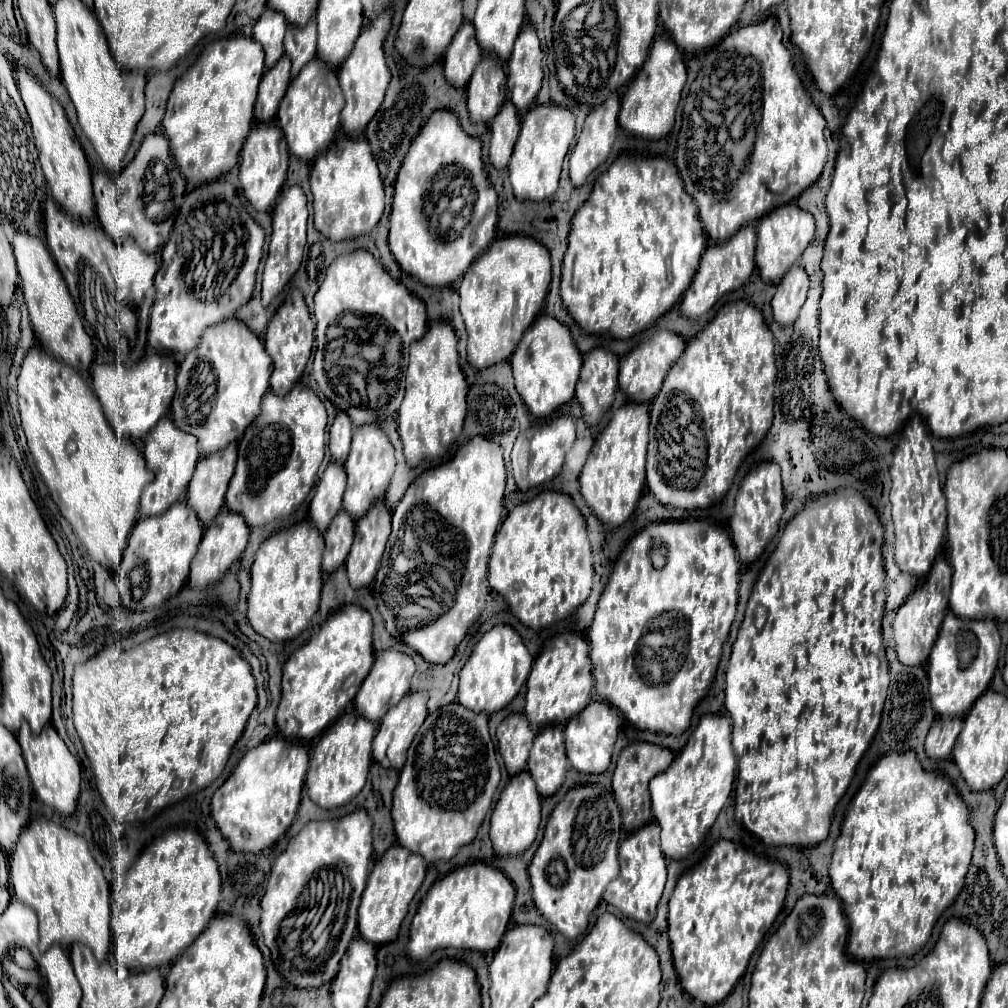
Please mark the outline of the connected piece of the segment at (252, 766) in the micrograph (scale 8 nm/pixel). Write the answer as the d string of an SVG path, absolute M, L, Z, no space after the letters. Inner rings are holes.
M282 738L266 740L244 754L230 778L212 796L212 818L234 852L260 854L292 826L306 770L306 748Z

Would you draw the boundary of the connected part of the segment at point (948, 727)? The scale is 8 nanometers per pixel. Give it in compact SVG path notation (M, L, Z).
M940 718L934 720L930 734L926 736L926 756L932 760L948 760L952 758L952 748L956 738L962 730L962 718L948 718L942 722Z

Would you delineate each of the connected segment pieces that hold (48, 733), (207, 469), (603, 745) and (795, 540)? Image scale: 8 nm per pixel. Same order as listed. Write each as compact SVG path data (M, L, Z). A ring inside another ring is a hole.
M22 722L18 732L18 742L22 746L22 756L26 760L28 776L38 800L50 806L58 816L72 816L76 812L76 800L80 792L80 768L76 758L70 754L64 740L56 734L56 730L48 724L42 728L40 734L32 734L30 726Z
M232 442L218 454L200 458L194 478L188 486L188 504L194 508L198 520L206 528L214 522L224 506L224 496L236 470L236 452L236 442Z
M596 700L590 702L586 710L582 710L582 714L578 714L578 722L576 718L572 718L564 728L564 742L566 742L568 760L572 768L576 768L582 774L606 772L610 766L616 738L618 738L618 724L620 724L618 710L614 710L612 706L606 706L604 702L596 702Z
M842 490L838 494L828 494L818 500L812 500L804 508L804 512L798 512L786 524L780 544L772 558L772 570L768 574L768 582L766 582L766 578L764 578L764 582L758 580L754 594L748 600L746 616L738 630L738 638L732 646L732 656L730 656L730 664L726 670L726 702L724 704L732 718L732 746L738 756L736 822L746 826L768 846L810 848L810 846L818 846L820 842L824 842L828 838L832 812L834 812L836 804L840 802L840 798L844 796L848 784L852 782L854 770L856 770L860 758L864 756L866 748L870 746L870 742L878 730L882 710L884 710L884 702L886 702L886 694L888 694L888 660L886 660L886 652L884 652L884 644L882 644L882 616L884 616L884 606L886 606L886 584L882 578L884 562L882 562L880 548L884 542L884 526L882 526L878 514L868 516L864 508L872 508L872 506L862 494L858 494L856 490ZM758 604L762 604L768 610L768 622L762 632L758 632L752 622L754 608Z

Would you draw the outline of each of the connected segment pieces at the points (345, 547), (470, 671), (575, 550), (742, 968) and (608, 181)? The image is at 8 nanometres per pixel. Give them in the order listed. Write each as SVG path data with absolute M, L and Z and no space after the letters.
M340 510L330 528L324 532L326 548L322 554L322 570L326 574L336 572L346 562L352 538L354 538L354 522L344 510Z
M506 624L494 626L490 632L486 632L480 642L476 644L472 656L460 670L460 688L456 700L466 706L468 710L474 710L476 714L494 714L502 708L506 708L514 696L524 686L530 670L532 670L532 654L524 646L520 634Z
M542 492L506 516L492 546L488 582L524 626L540 630L568 618L590 596L592 578L586 524L568 494Z
M725 839L718 840L703 860L678 880L668 902L668 936L672 942L672 958L680 984L692 998L706 1006L714 1006L732 992L740 976L746 972L754 950L772 928L784 904L786 890L788 872L780 862L758 860L758 856Z
M622 154L594 184L590 198L576 212L564 256L560 296L588 334L610 334L616 340L632 338L634 334L650 328L664 316L690 286L700 256L706 248L706 234L698 218L698 208L682 186L682 178L674 164L666 158L638 158Z

